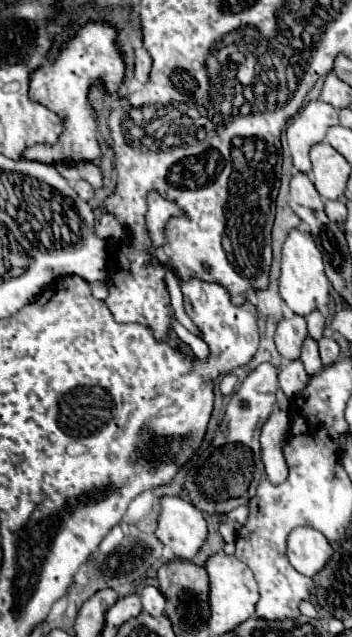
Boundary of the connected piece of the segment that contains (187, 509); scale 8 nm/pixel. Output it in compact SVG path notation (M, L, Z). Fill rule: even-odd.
M164 497L158 519L158 539L168 545L176 557L192 559L208 537L208 525L200 509L180 497Z

